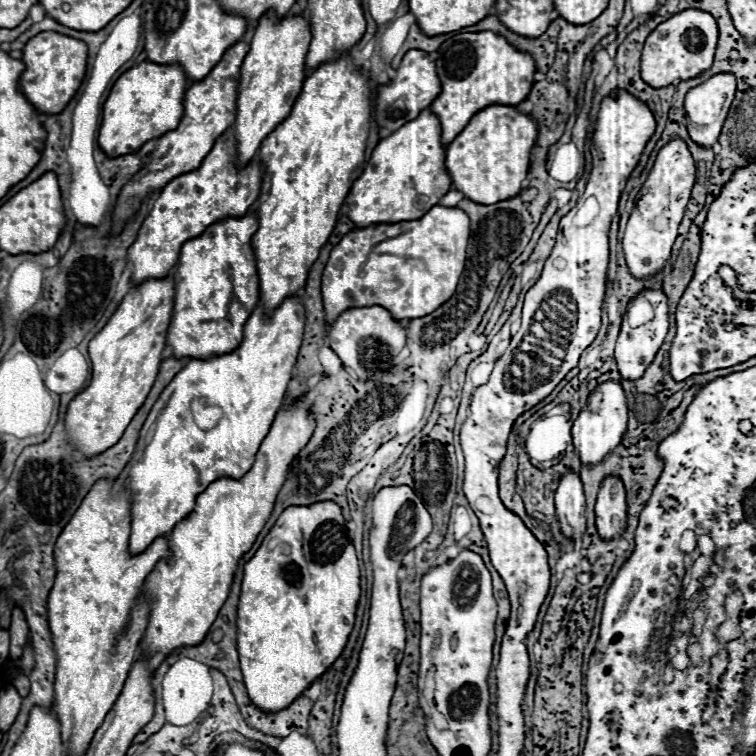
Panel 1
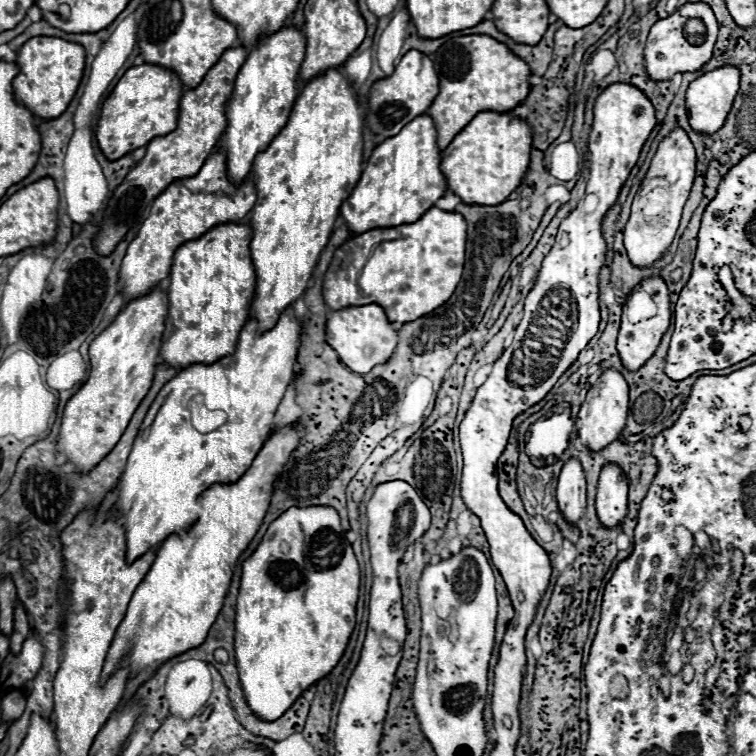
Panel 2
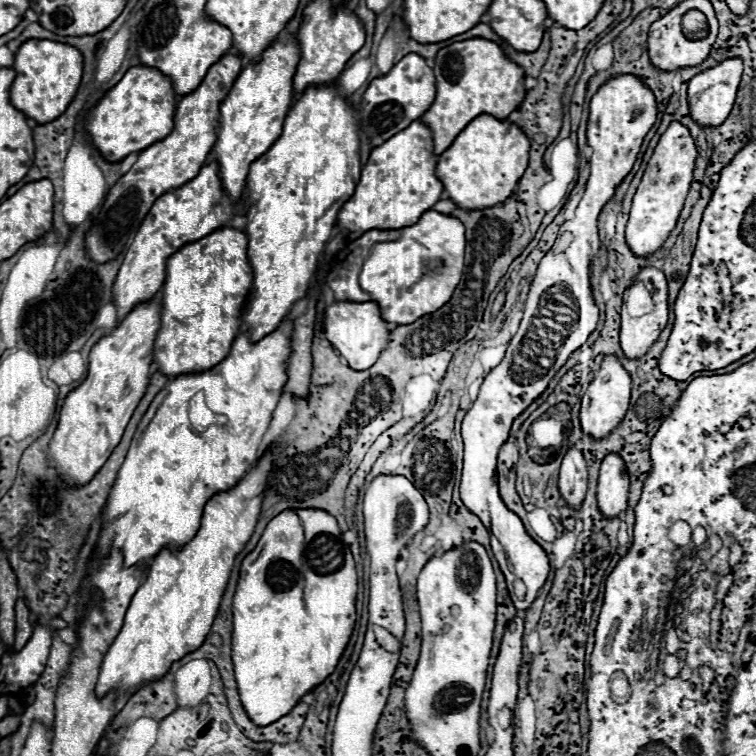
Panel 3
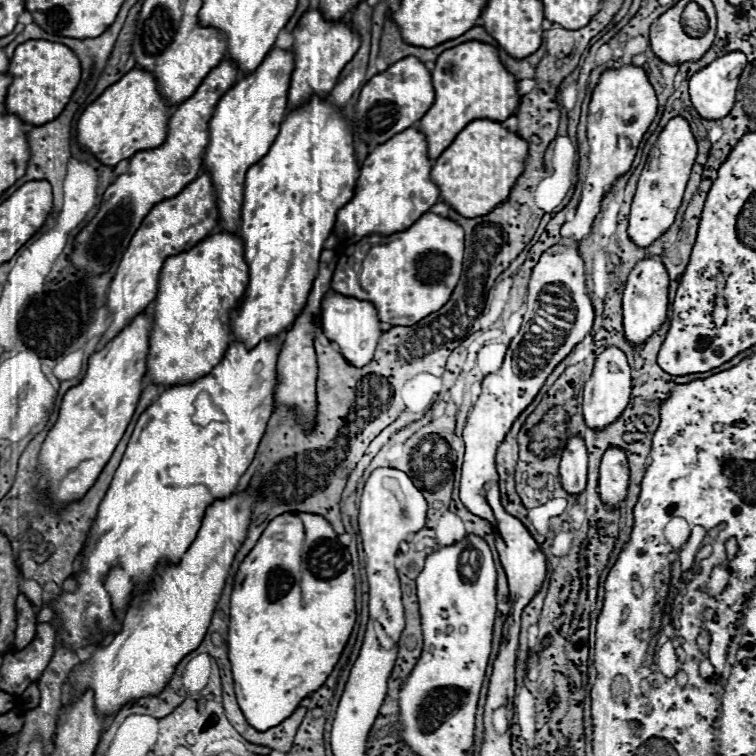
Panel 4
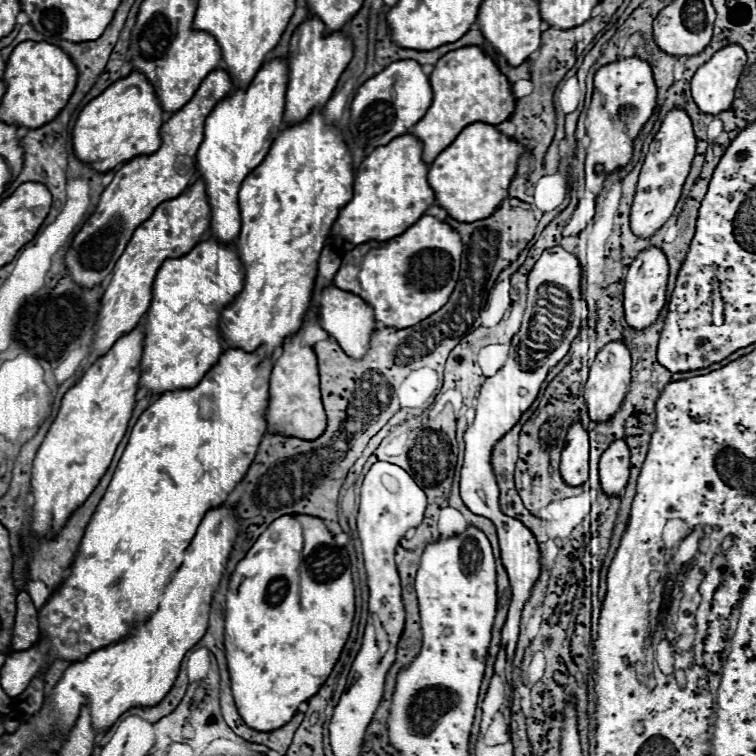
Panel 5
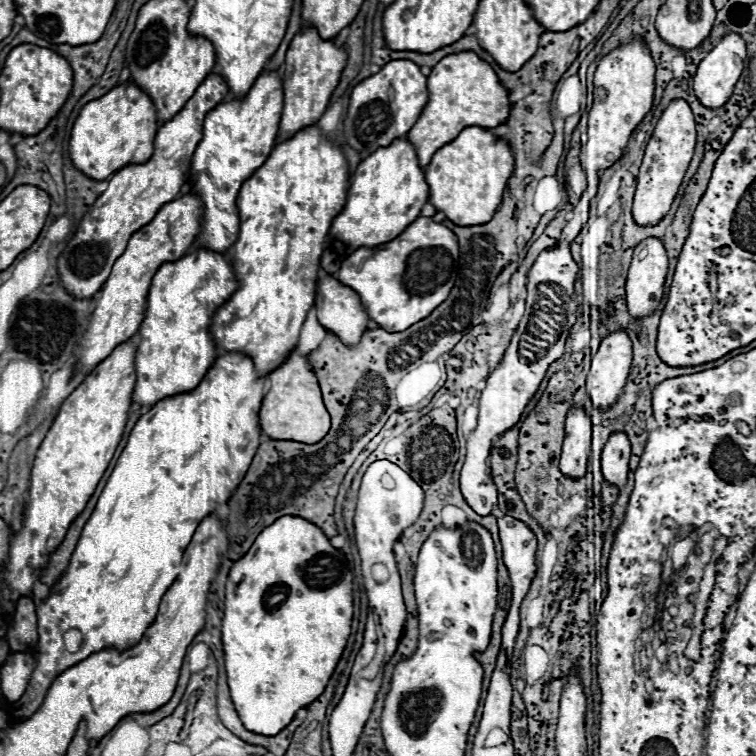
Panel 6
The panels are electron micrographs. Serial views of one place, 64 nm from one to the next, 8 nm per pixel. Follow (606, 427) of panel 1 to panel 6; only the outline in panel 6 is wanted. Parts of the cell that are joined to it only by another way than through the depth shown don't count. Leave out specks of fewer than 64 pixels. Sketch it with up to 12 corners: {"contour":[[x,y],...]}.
{"contour":[[626,332],[606,336],[592,358],[586,392],[610,410],[632,364]]}

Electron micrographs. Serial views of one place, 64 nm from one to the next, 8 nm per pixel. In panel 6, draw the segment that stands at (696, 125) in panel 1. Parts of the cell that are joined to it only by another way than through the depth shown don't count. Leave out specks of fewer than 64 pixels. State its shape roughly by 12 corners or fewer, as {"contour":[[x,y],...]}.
{"contour":[[724,36],[698,64],[694,94],[724,106],[746,64],[744,40]]}

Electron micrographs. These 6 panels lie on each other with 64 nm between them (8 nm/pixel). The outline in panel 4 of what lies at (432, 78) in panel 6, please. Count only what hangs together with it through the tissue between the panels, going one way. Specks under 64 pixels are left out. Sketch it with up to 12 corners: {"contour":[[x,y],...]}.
{"contour":[[484,42],[444,50],[416,122],[438,158],[472,120],[504,122],[518,78]]}

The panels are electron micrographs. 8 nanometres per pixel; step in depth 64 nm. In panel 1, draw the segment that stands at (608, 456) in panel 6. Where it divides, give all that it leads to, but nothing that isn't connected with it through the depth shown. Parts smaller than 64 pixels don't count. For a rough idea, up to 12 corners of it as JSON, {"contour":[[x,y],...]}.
{"contour":[[614,476],[600,486],[596,528],[602,540],[626,530],[626,490]]}

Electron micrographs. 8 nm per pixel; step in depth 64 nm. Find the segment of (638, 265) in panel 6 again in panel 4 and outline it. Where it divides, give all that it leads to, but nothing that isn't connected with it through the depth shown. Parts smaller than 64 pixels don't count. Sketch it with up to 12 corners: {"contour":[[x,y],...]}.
{"contour":[[660,260],[634,266],[624,288],[624,338],[636,348],[666,320]]}

